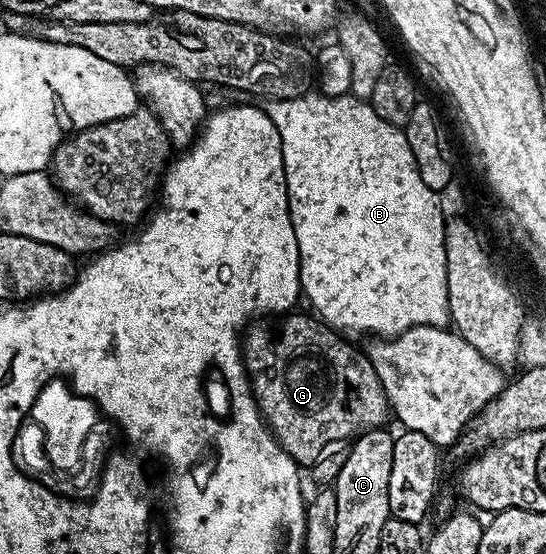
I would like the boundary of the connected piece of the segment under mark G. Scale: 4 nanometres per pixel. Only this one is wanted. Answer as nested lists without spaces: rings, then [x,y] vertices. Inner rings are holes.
[[[292,311],[283,318],[284,321],[280,325],[280,330],[276,333],[276,338],[272,338],[264,329],[249,328],[242,337],[242,356],[244,359],[244,369],[248,372],[248,381],[252,385],[252,397],[256,401],[256,405],[260,408],[260,416],[263,417],[265,425],[272,430],[273,437],[283,449],[295,459],[297,465],[301,467],[311,467],[320,457],[323,457],[329,447],[335,446],[335,441],[351,442],[353,439],[361,437],[364,433],[369,433],[371,429],[379,429],[385,424],[384,420],[390,417],[390,406],[388,397],[384,394],[382,383],[378,379],[378,375],[372,366],[372,360],[363,352],[360,353],[351,345],[347,336],[341,335],[335,329],[324,324],[323,321],[315,316],[307,317],[304,313],[296,313]]]

